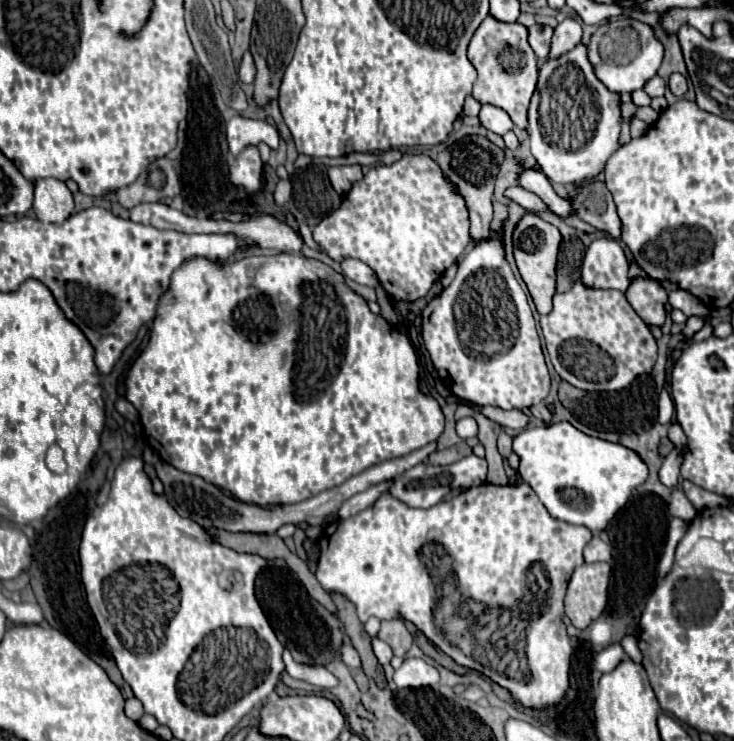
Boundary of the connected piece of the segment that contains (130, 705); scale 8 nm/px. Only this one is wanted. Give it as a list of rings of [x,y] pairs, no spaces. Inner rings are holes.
[[[129,698],[127,704],[125,704],[125,714],[131,718],[131,720],[139,720],[143,716],[143,704],[137,700],[137,698]]]

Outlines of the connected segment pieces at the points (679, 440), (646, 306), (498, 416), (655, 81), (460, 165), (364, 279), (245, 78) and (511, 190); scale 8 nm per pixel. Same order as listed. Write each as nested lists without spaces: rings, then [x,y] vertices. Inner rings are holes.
[[[671,424],[671,426],[669,426],[669,438],[671,438],[671,442],[673,442],[679,450],[685,448],[687,438],[685,438],[685,434],[683,434],[683,430],[681,430],[679,424]]]
[[[643,276],[631,282],[627,290],[627,300],[635,308],[635,312],[653,326],[663,326],[665,322],[665,302],[667,292],[661,288],[659,282]]]
[[[483,406],[479,410],[483,416],[487,416],[489,420],[501,424],[503,428],[515,428],[515,430],[523,430],[525,424],[527,424],[527,416],[519,410],[501,410],[501,408],[495,408],[495,406]]]
[[[655,76],[645,84],[645,90],[649,96],[663,96],[665,88],[667,88],[667,82],[661,76]]]
[[[459,140],[453,146],[445,148],[437,156],[437,164],[443,170],[443,176],[451,180],[459,194],[463,196],[467,210],[469,210],[469,220],[471,220],[471,240],[473,242],[483,242],[491,238],[491,220],[493,220],[493,184],[499,172],[499,166],[503,162],[503,150],[491,144],[489,140]]]
[[[343,258],[341,268],[343,268],[343,274],[347,278],[351,278],[351,280],[355,280],[359,284],[365,284],[365,286],[371,286],[371,288],[375,288],[379,284],[375,272],[365,262],[361,262],[357,258]]]
[[[247,52],[241,60],[241,66],[239,66],[239,80],[245,82],[245,84],[251,84],[253,78],[255,78],[255,64],[253,64],[251,54]]]
[[[509,186],[505,190],[505,198],[511,200],[511,202],[517,202],[519,206],[523,206],[525,210],[529,212],[541,212],[541,210],[547,210],[547,206],[543,204],[543,200],[539,196],[535,196],[533,192],[527,192],[523,188],[515,188],[515,186]]]

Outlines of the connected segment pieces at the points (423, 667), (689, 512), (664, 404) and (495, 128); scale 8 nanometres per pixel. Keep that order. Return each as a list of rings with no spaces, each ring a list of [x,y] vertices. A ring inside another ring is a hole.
[[[405,658],[401,668],[395,670],[393,682],[397,684],[397,688],[435,686],[439,682],[439,672],[435,666],[427,664],[421,658]]]
[[[673,490],[671,502],[669,502],[669,512],[671,512],[671,516],[677,516],[685,522],[691,522],[697,514],[693,504],[687,500],[687,496],[683,496],[683,490]]]
[[[663,390],[661,396],[659,396],[659,422],[661,422],[661,424],[669,424],[671,418],[673,418],[673,414],[675,414],[673,400],[671,400],[669,392]]]
[[[491,104],[481,106],[479,122],[481,122],[483,128],[487,128],[487,130],[499,134],[499,136],[503,136],[505,132],[513,130],[513,122],[511,122],[511,118],[507,116],[507,112],[503,112],[501,108],[491,106]]]

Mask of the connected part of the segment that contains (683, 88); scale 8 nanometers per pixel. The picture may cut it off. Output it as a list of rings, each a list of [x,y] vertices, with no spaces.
[[[673,74],[669,80],[669,88],[675,96],[683,96],[687,92],[687,80],[681,74]]]

